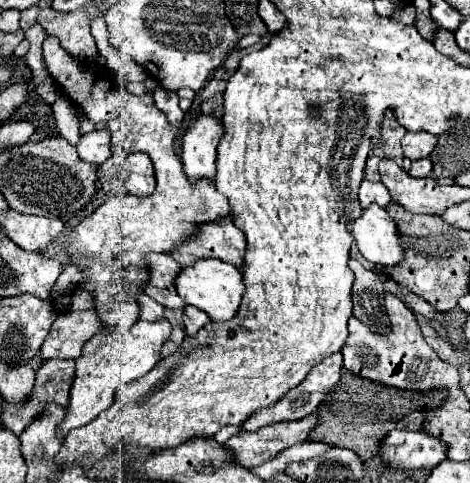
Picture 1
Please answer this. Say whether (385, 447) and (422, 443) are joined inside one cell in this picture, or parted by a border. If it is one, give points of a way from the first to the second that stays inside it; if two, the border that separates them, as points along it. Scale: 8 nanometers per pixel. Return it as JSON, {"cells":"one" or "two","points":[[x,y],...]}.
{"cells":"one","points":[[394,459],[421,440]]}

